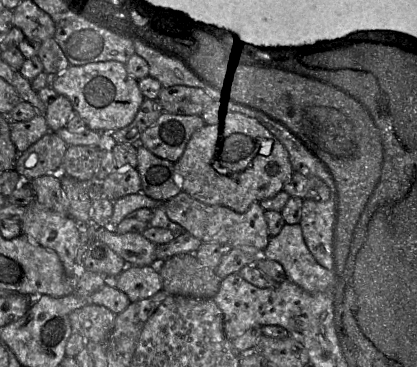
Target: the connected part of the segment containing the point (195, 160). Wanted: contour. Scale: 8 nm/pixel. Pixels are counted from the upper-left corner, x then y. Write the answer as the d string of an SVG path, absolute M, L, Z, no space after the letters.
M237 111L221 113L190 137L181 157L174 163L182 191L208 205L221 205L243 213L254 202L274 197L290 181L293 168L285 147L257 119Z

